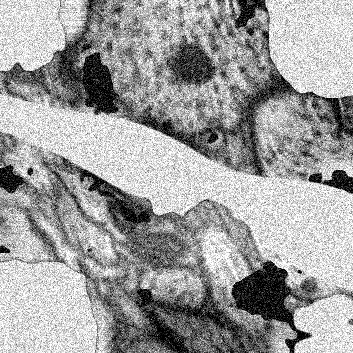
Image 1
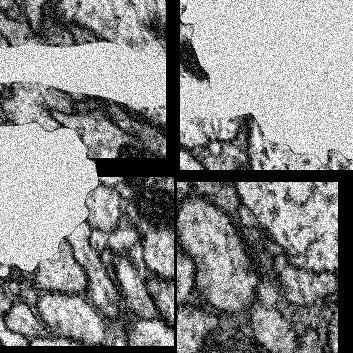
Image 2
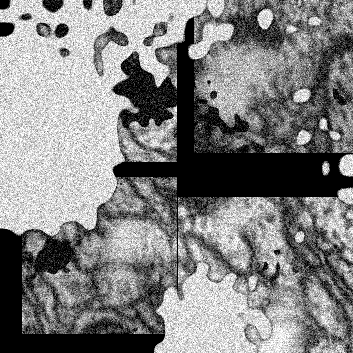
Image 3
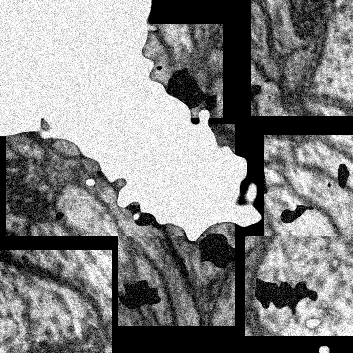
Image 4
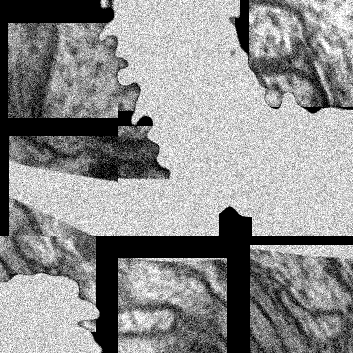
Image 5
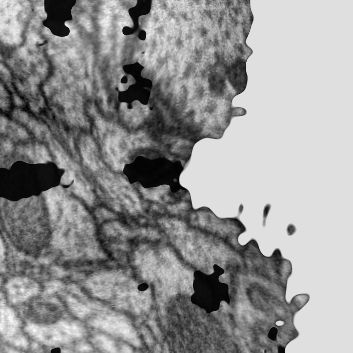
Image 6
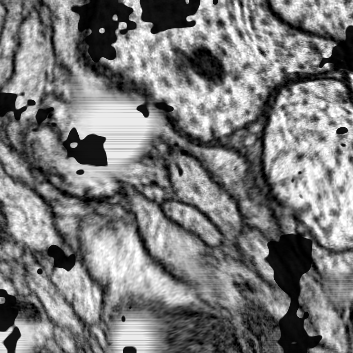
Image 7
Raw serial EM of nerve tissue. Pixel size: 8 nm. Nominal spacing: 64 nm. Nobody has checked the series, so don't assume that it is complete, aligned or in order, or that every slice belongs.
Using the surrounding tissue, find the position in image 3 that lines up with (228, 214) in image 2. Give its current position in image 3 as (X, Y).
(282, 210)

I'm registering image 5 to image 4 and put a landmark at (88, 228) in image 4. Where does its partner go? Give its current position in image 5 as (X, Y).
(171, 293)

